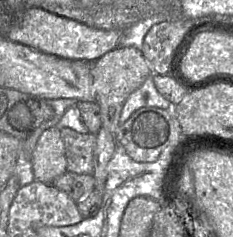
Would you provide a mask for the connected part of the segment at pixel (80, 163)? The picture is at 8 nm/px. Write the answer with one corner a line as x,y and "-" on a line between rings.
61,128
61,137
65,145
67,171
76,174
93,175
93,155
96,136
81,134
70,128

